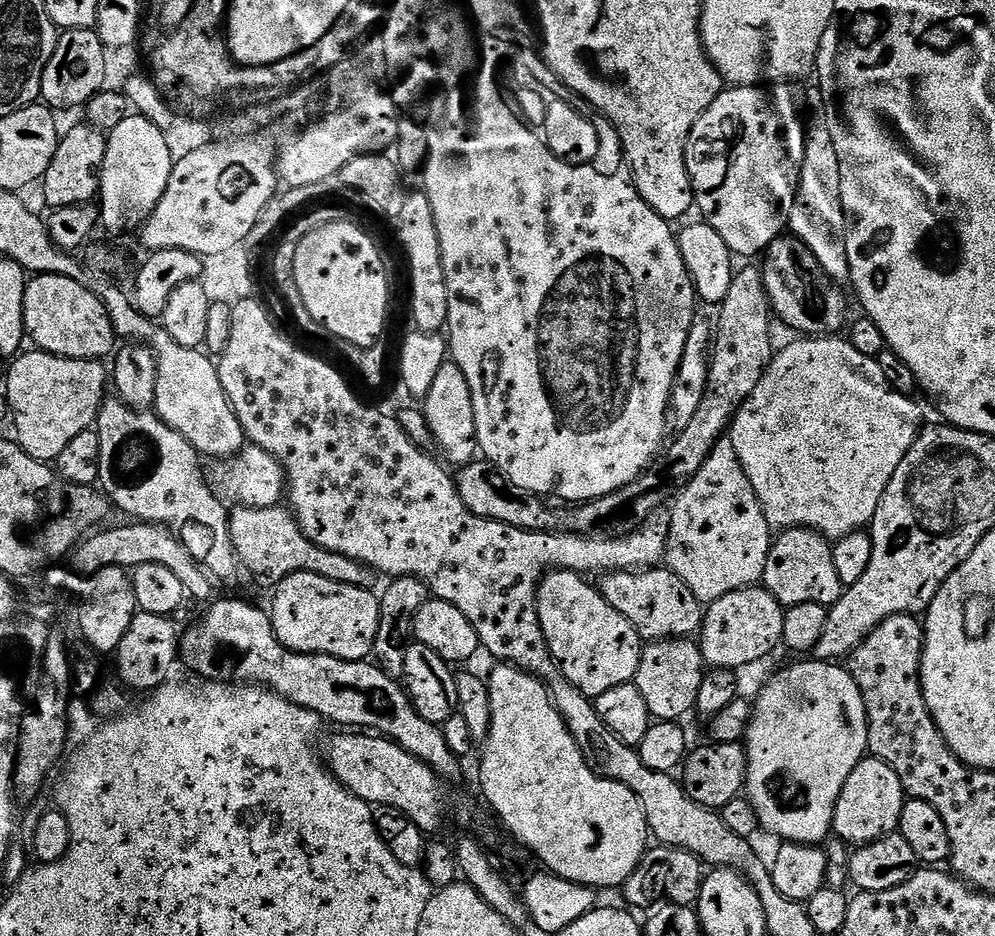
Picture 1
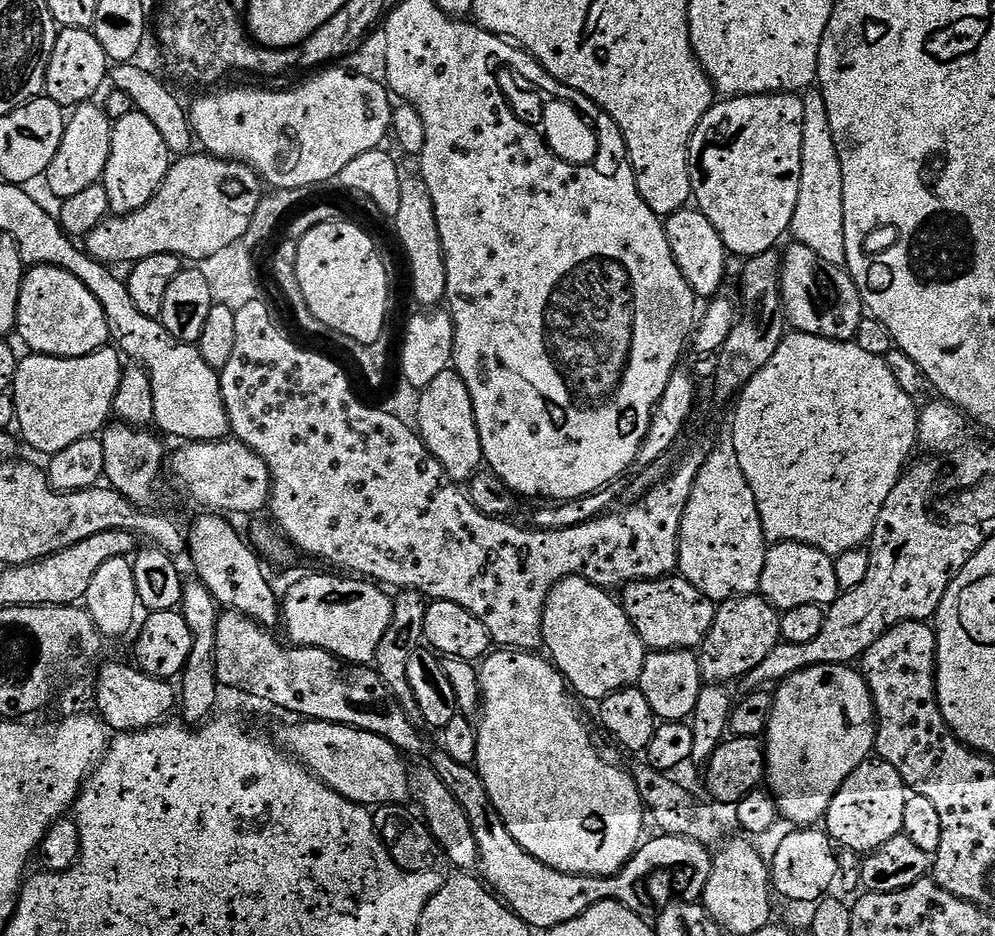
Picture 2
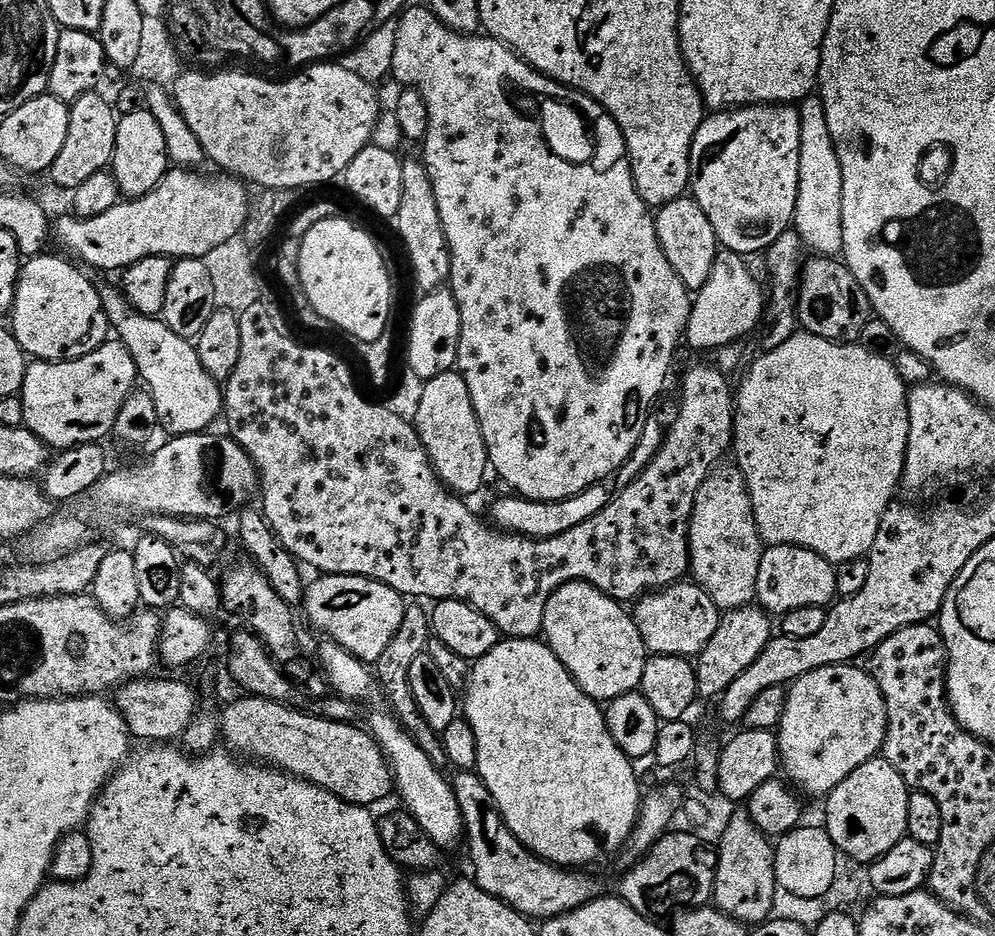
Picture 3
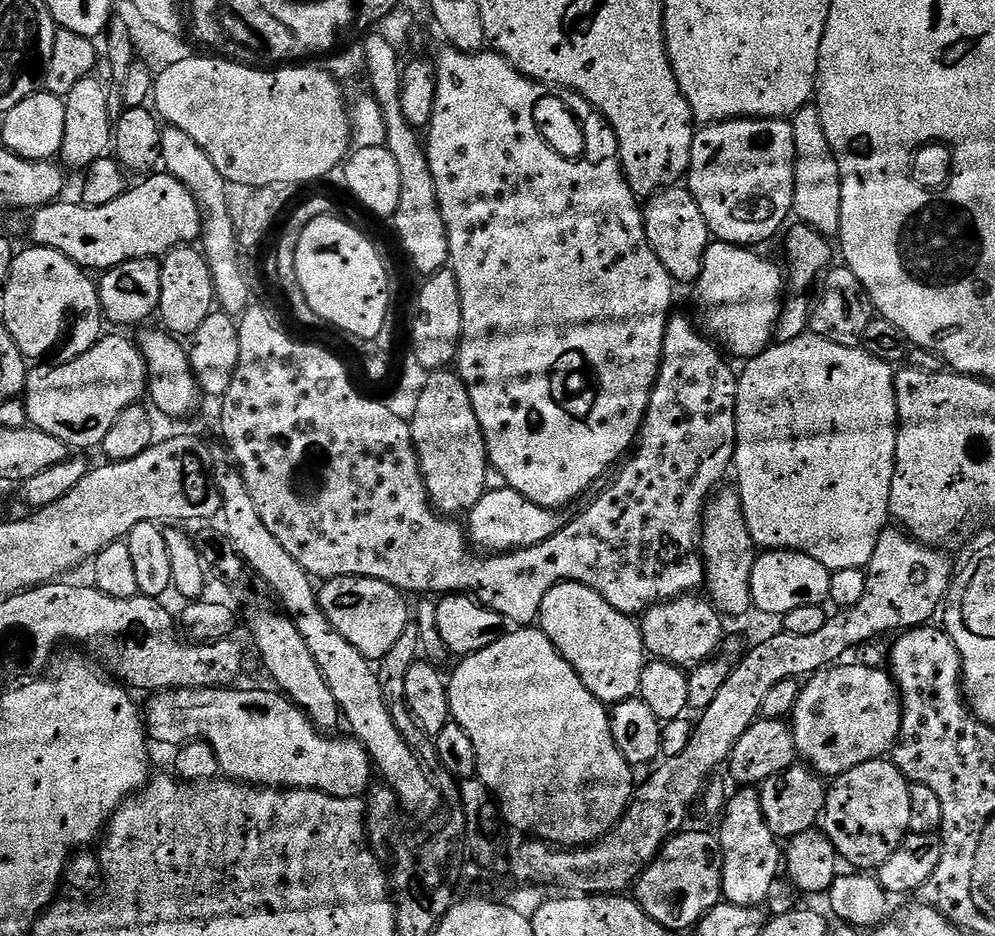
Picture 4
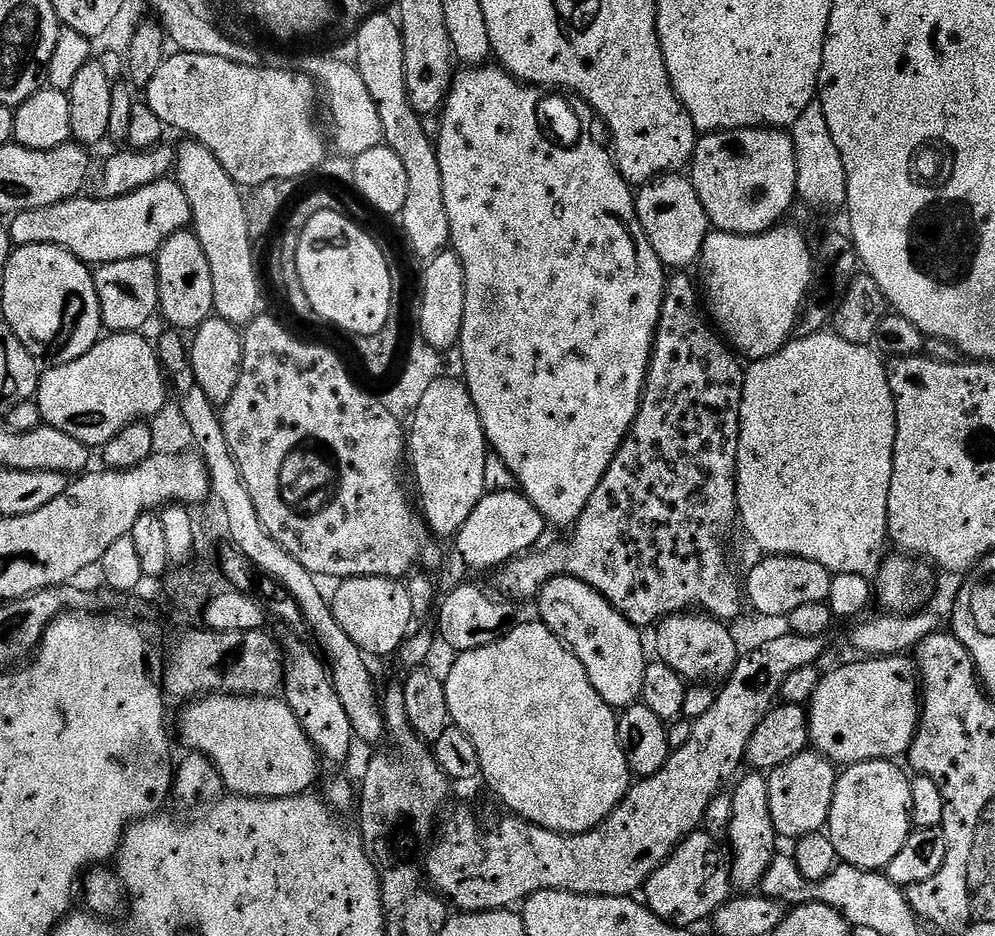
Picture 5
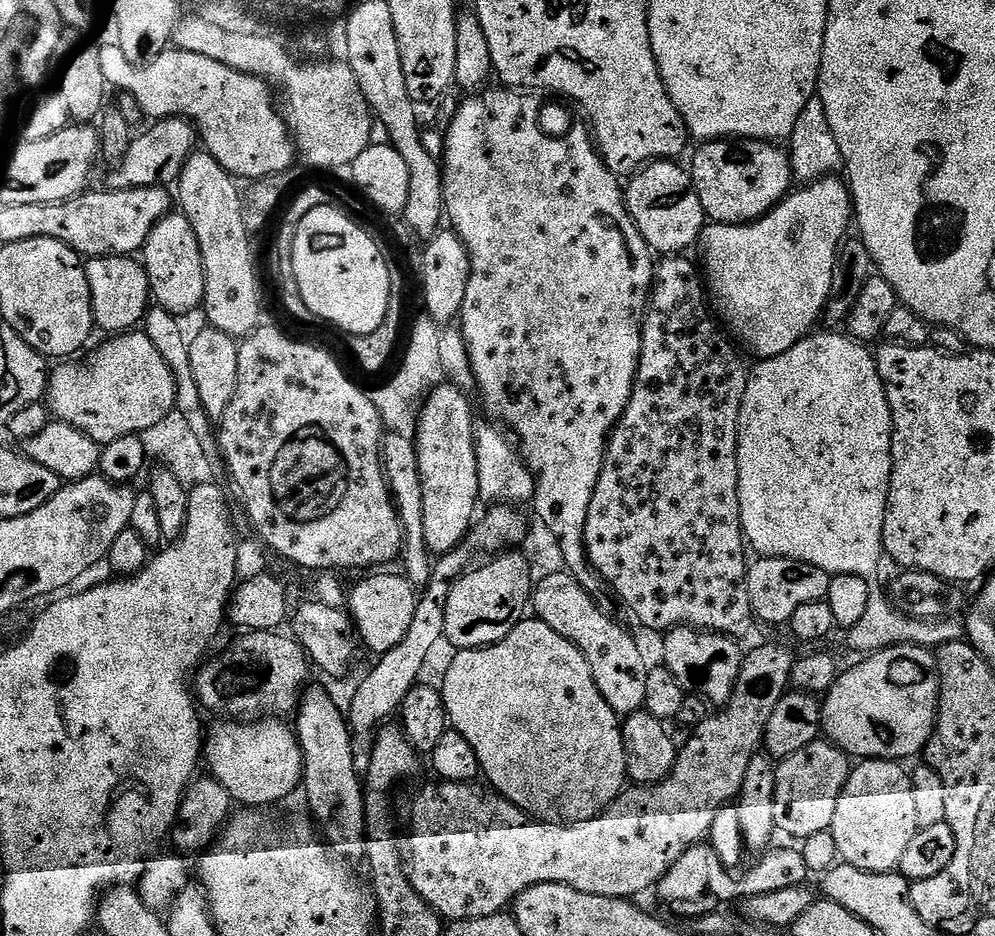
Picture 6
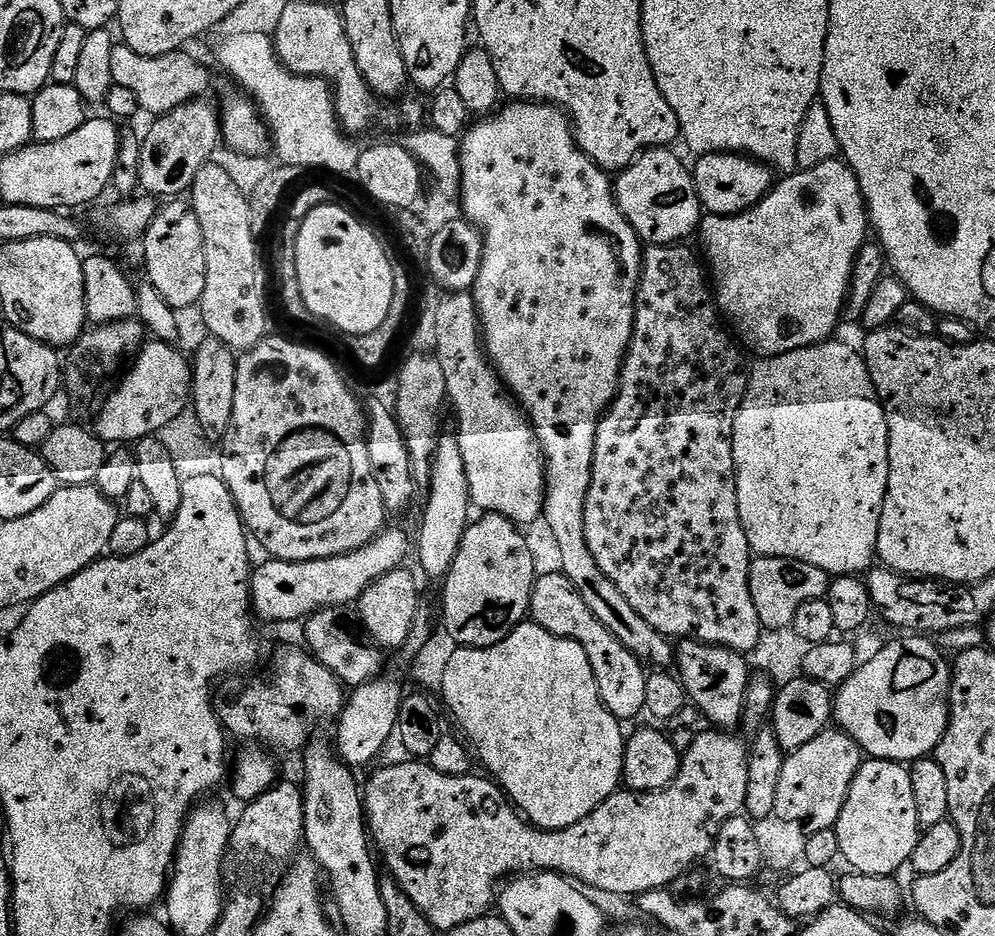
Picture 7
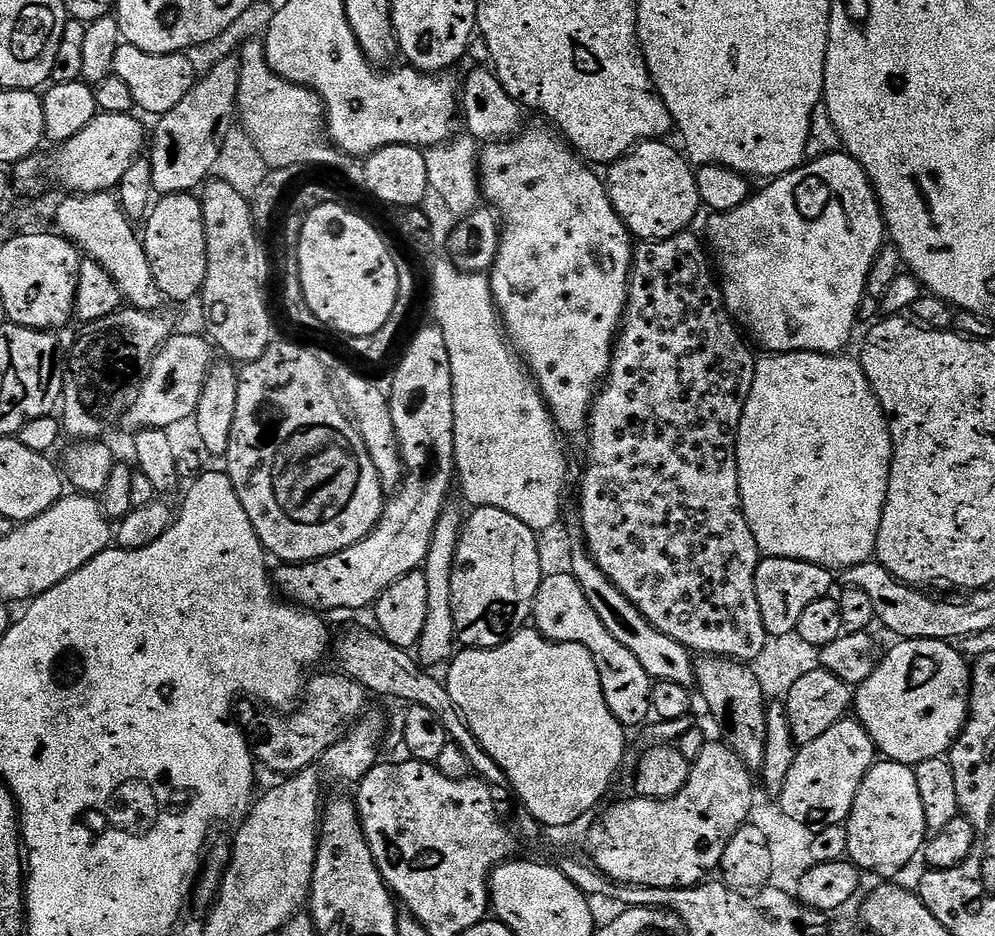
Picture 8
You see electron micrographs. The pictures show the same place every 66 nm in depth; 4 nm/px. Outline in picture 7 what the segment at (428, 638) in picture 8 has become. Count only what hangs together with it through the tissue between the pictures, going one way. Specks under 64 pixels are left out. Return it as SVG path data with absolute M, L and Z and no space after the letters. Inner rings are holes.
M441 435L436 446L436 458L434 467L430 472L430 481L432 480L432 490L428 496L428 506L424 510L424 522L420 526L420 544L415 545L415 555L420 555L420 568L436 582L443 581L447 576L450 566L454 562L454 558L460 553L460 543L464 537L464 531L468 529L470 523L470 515L468 516L468 508L473 507L470 498L470 486L466 482L466 466L462 460L462 450L455 435Z

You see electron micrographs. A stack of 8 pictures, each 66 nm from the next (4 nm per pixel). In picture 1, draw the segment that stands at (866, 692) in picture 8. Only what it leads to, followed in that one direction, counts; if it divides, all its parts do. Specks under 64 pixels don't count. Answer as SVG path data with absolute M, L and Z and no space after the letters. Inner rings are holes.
M804 658L801 664L792 664L789 668L784 668L764 689L760 692L760 697L755 697L752 709L752 721L748 724L748 734L746 737L746 751L748 754L748 782L746 785L746 799L754 806L754 810L760 819L761 829L766 833L773 832L776 836L781 836L781 841L789 844L810 844L813 846L823 845L824 839L832 832L832 819L834 810L838 806L838 798L842 794L842 786L846 786L846 778L854 774L854 766L858 762L866 759L868 752L867 726L868 716L866 706L863 702L863 695L854 678L851 676L847 667L839 663L815 658Z

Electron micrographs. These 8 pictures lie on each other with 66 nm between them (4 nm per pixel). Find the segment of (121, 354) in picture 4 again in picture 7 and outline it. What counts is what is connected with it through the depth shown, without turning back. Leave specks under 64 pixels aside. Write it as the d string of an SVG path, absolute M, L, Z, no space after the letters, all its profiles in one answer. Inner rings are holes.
M158 339L145 343L136 353L130 367L123 373L124 381L116 388L116 393L105 402L96 416L94 431L105 445L128 446L133 442L155 437L167 424L174 422L183 412L189 411L192 398L192 365L187 355L179 352L179 347L163 344Z

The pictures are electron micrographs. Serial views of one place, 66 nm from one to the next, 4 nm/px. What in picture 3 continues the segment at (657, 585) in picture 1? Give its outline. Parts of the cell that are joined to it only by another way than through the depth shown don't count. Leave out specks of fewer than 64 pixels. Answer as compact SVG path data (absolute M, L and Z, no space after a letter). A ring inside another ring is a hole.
M681 582L641 596L635 601L630 615L649 653L695 658L702 654L702 650L706 650L710 638L714 638L714 630L718 630L722 611L706 590L695 582Z

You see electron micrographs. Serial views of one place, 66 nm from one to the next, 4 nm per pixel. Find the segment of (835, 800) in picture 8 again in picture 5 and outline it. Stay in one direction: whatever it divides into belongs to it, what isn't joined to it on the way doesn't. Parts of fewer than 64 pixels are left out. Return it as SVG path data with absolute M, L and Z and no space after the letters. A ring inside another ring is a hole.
M805 750L790 758L790 762L767 773L770 818L776 827L777 837L784 839L785 836L789 842L795 842L802 836L821 831L827 825L837 775L837 765L815 750Z

